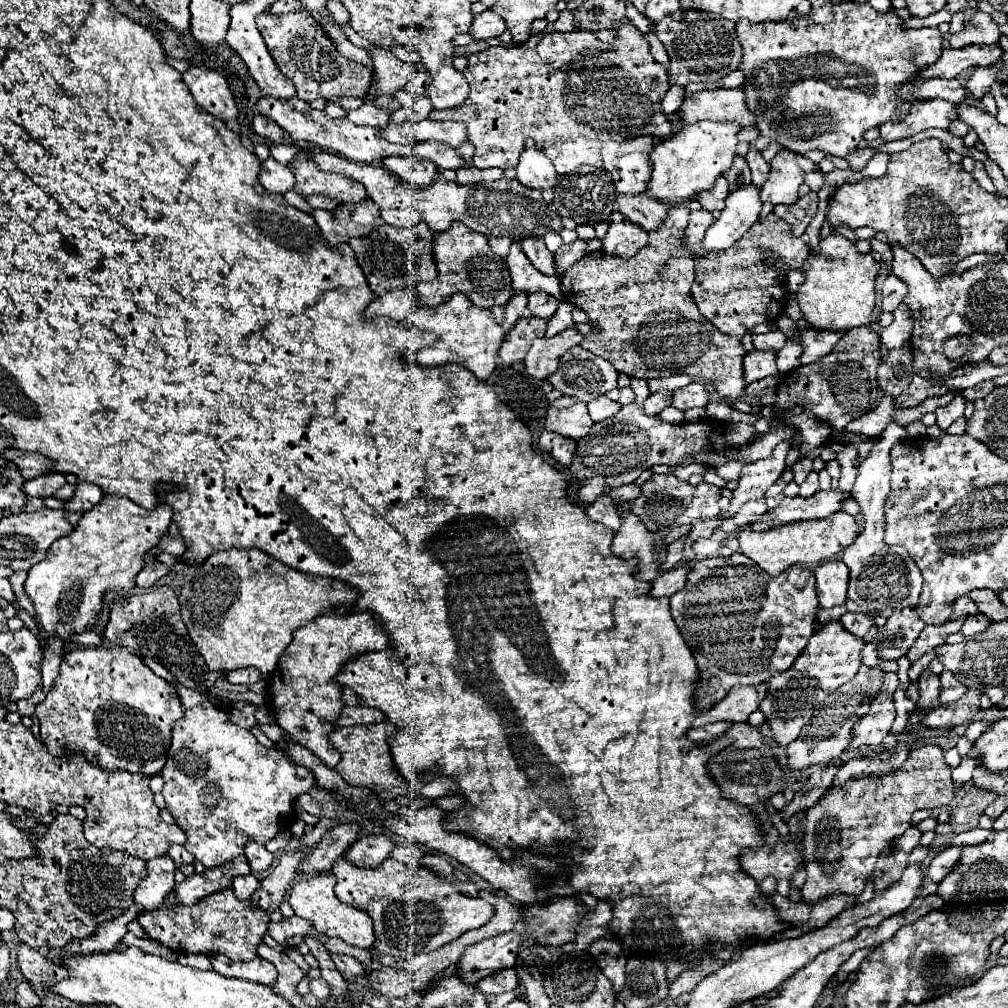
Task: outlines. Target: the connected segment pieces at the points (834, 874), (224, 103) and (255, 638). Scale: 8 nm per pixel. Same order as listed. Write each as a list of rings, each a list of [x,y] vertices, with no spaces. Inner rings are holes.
[[[924,745],[914,749],[906,763],[890,777],[862,777],[848,781],[842,789],[830,789],[806,811],[804,867],[808,877],[800,889],[802,901],[816,905],[832,895],[860,895],[882,849],[910,827],[912,813],[950,805],[954,799],[950,773],[952,769],[944,763],[942,749],[938,745]]]
[[[190,67],[184,73],[184,81],[186,81],[192,97],[196,99],[196,103],[210,115],[214,115],[222,121],[230,121],[230,119],[238,117],[234,95],[232,95],[226,79],[220,73],[216,73],[212,69]]]
[[[234,547],[210,555],[198,567],[194,579],[186,583],[178,599],[182,605],[182,621],[188,627],[190,639],[198,645],[208,669],[232,671],[240,667],[256,667],[262,673],[262,679],[270,679],[270,673],[274,673],[274,665],[278,665],[280,655],[286,651],[286,647],[292,641],[292,635],[300,627],[314,621],[314,617],[332,615],[338,609],[350,613],[358,597],[360,597],[358,589],[350,587],[350,583],[296,571],[260,549]]]

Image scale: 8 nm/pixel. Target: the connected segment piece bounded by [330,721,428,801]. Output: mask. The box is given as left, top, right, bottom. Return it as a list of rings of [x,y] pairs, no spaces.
[[[382,721],[382,723],[374,723],[374,725],[362,725],[362,727],[342,727],[336,729],[334,733],[330,733],[330,743],[342,753],[342,761],[338,763],[338,773],[340,777],[354,787],[366,787],[376,791],[376,795],[382,801],[388,799],[396,799],[400,793],[408,793],[408,791],[416,791],[424,785],[428,785],[428,781],[424,777],[420,777],[420,781],[416,785],[412,785],[406,777],[402,777],[392,761],[392,753],[390,753],[390,743],[388,739],[394,735],[396,725]]]

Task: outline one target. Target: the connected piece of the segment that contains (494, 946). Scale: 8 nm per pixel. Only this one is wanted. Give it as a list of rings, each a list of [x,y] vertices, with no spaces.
[[[508,931],[470,945],[462,953],[456,973],[468,983],[476,983],[494,971],[514,967],[520,945],[522,935],[518,935],[516,931]]]

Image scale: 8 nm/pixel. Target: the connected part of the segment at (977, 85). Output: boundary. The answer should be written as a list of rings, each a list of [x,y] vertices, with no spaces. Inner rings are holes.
[[[998,59],[994,65],[988,65],[986,69],[978,67],[972,71],[968,83],[966,83],[966,89],[970,95],[974,95],[976,99],[980,99],[986,91],[990,91],[990,85],[996,81],[996,75],[1002,67],[1002,59]]]

